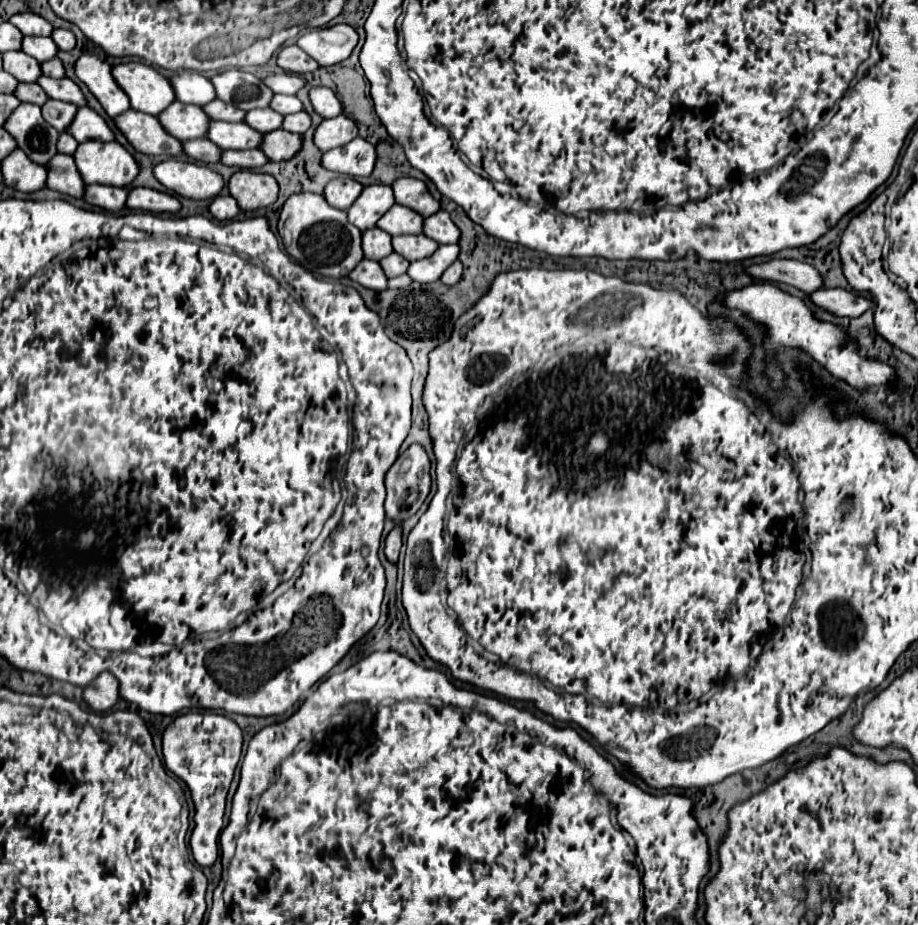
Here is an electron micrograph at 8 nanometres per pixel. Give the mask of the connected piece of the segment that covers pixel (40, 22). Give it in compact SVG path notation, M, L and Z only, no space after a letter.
M18 13L10 21L22 31L22 35L52 35L54 31L54 27L36 13Z

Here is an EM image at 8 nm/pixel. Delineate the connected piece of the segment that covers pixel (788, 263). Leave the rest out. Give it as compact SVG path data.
M772 259L760 265L750 265L746 269L752 277L774 281L774 283L786 283L802 289L804 293L814 293L818 287L824 287L822 275L808 263L792 261L792 259Z

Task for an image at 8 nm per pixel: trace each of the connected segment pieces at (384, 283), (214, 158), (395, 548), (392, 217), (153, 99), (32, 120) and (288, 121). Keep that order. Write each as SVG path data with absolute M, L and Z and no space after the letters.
M362 259L350 273L350 279L360 283L362 287L368 289L386 289L388 287L388 279L380 267L378 261L370 261L370 259Z
M192 139L184 141L184 151L188 157L202 161L202 163L218 163L222 157L222 149L216 143L210 143L210 139Z
M394 525L394 529L390 531L390 535L386 537L386 543L384 543L384 553L388 557L388 561L398 561L398 553L400 553L400 547L402 547L402 525Z
M394 205L390 211L386 211L382 215L382 219L378 221L378 227L384 229L386 233L390 233L392 237L396 237L396 235L422 233L422 223L424 223L424 219L416 211L404 207L404 205Z
M122 63L112 69L114 79L130 97L132 109L160 115L172 101L176 101L172 83L144 63Z
M20 103L20 107L4 123L4 129L16 139L18 147L38 165L46 165L58 153L56 143L60 133L42 119L38 105Z
M298 111L298 113L292 113L292 115L286 115L284 117L284 123L282 123L282 129L290 131L290 133L306 133L312 125L312 119L306 111Z

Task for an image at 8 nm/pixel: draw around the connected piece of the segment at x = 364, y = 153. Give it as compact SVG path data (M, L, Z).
M358 137L344 147L336 147L324 153L322 165L330 171L350 175L350 177L368 177L376 163L376 149L366 139Z

